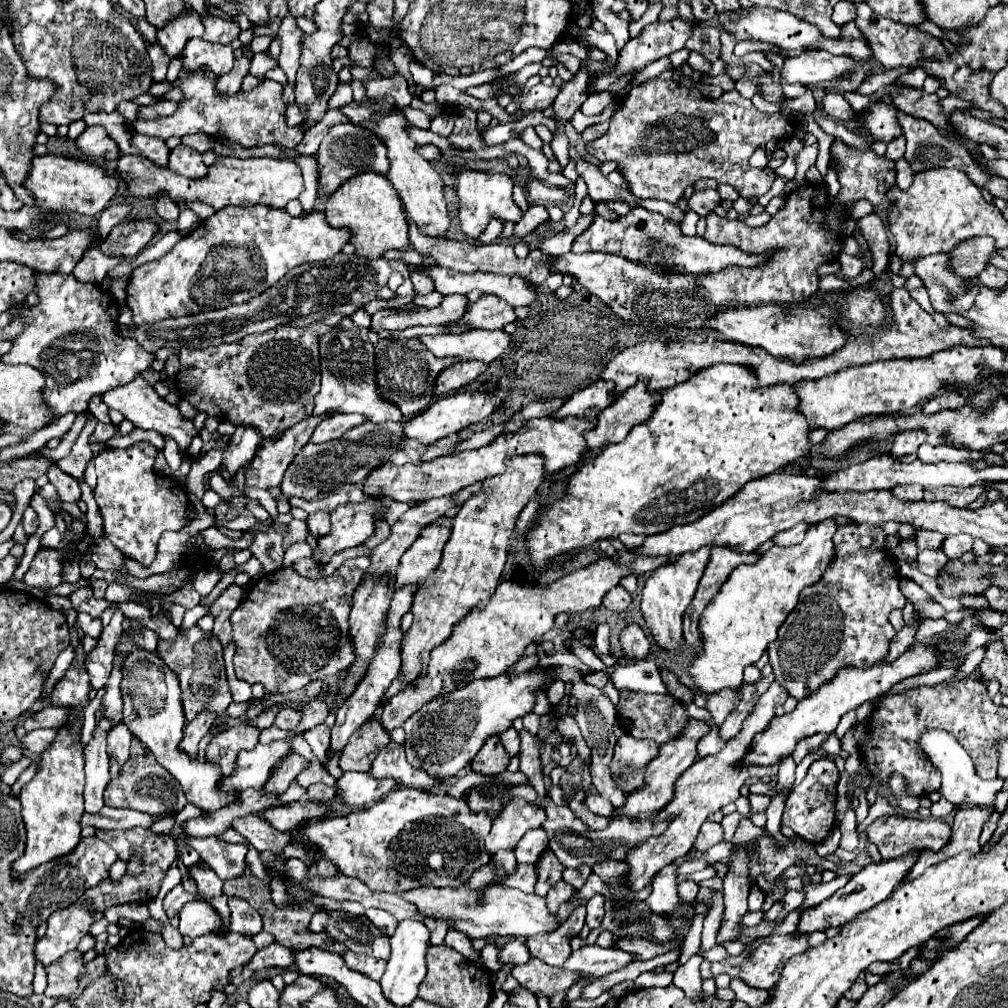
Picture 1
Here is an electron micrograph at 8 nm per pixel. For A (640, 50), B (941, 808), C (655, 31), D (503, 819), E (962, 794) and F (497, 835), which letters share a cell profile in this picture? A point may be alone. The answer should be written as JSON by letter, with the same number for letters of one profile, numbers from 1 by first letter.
{"A":1,"B":2,"C":1,"D":3,"E":4,"F":3}

